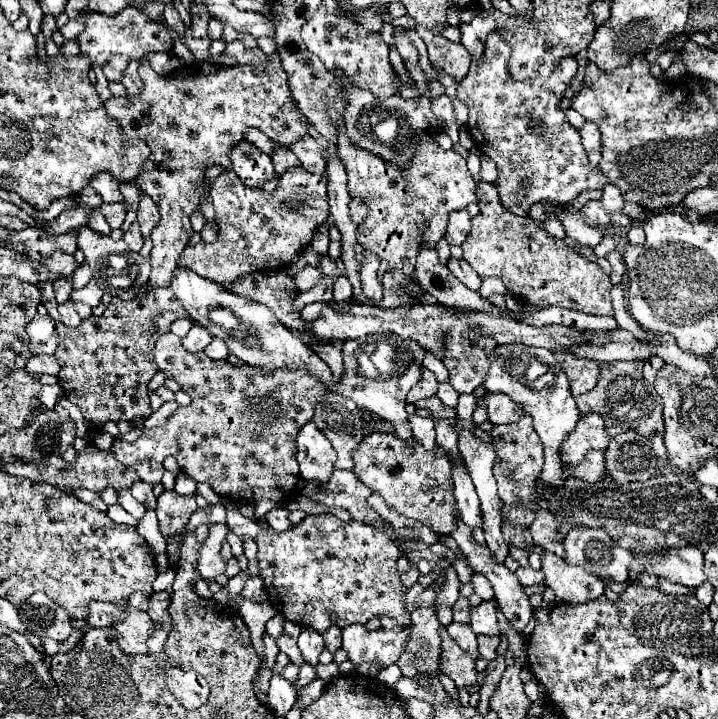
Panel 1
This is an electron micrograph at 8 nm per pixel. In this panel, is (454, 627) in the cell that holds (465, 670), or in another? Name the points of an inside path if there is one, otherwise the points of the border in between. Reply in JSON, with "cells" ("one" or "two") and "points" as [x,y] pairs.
{"cells":"two","points":[[444,629],[465,652],[470,652],[470,655],[476,659]]}

